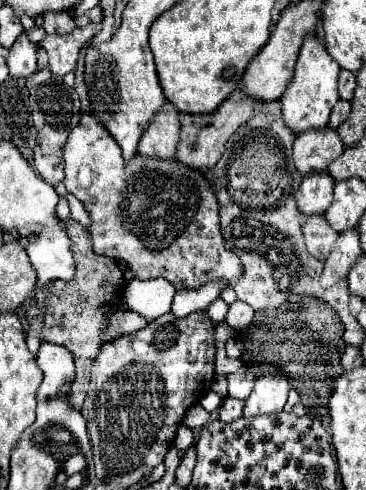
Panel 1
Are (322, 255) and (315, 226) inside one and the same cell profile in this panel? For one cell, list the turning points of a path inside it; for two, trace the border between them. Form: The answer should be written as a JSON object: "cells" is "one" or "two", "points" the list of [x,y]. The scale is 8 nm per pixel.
{"cells":"one","points":[[331,234]]}

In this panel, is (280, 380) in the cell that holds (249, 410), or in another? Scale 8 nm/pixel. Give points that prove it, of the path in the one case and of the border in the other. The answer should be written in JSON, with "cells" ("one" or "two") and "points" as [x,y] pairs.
{"cells":"one","points":[[263,394]]}

